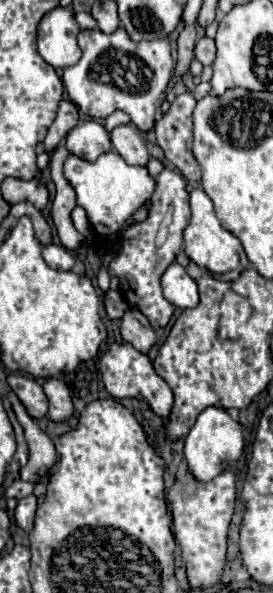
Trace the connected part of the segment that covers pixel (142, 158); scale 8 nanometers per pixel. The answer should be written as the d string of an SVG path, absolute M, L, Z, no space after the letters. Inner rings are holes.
M134 124L118 126L110 132L110 140L114 150L134 166L146 166L148 164L148 152L146 152L146 140L144 134Z

